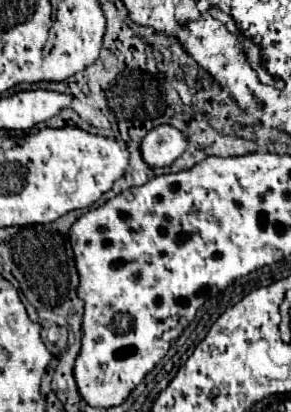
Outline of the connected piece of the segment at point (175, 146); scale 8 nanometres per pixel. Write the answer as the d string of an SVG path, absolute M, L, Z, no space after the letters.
M161 124L153 128L141 144L143 160L149 166L169 166L187 150L187 138L181 130L171 124Z

